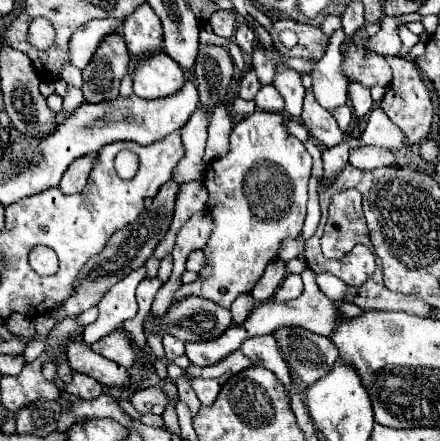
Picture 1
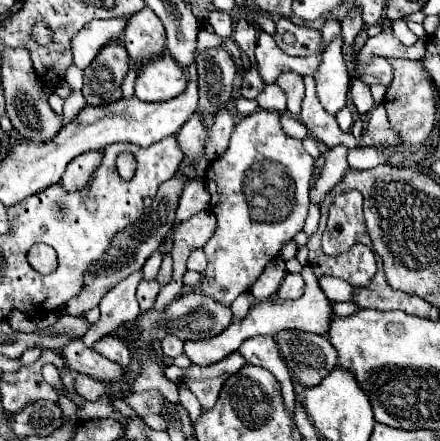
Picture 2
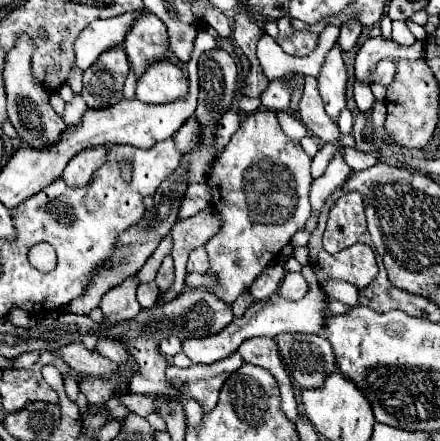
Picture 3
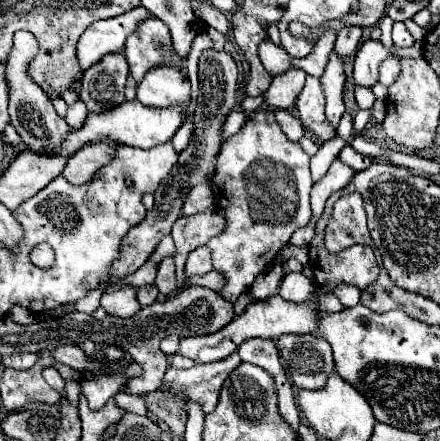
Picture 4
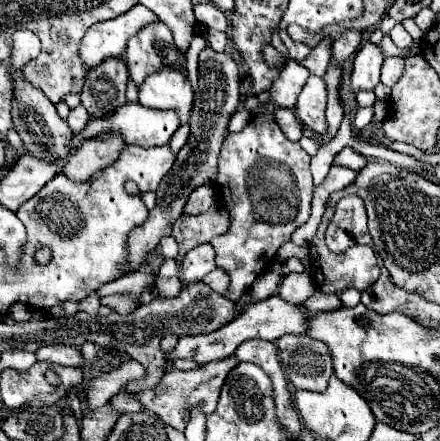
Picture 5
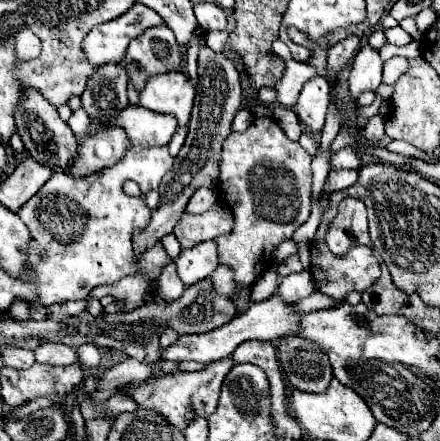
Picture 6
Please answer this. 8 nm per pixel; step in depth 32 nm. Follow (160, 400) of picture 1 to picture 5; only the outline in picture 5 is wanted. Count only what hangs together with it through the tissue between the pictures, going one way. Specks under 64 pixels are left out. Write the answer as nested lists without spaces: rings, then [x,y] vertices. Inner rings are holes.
[[[118,392],[116,396],[112,396],[110,404],[120,414],[124,414],[124,412],[140,412],[142,410],[142,404],[136,400],[136,396],[132,396],[128,392]]]

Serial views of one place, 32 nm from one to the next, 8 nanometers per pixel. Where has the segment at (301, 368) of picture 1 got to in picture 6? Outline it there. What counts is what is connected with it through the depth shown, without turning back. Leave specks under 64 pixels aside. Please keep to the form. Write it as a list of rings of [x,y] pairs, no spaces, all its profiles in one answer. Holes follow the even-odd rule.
[[[286,336],[278,346],[278,360],[290,386],[304,392],[324,392],[332,380],[328,356],[310,340]]]

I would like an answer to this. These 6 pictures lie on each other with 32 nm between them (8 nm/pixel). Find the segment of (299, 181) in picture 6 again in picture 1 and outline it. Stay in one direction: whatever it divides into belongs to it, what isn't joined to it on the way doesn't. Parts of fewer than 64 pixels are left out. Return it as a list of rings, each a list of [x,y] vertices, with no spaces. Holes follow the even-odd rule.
[[[256,110],[234,126],[228,154],[214,160],[210,170],[204,186],[210,194],[208,212],[214,218],[214,230],[204,246],[206,268],[196,282],[180,286],[174,300],[198,294],[230,308],[240,294],[254,288],[266,264],[278,256],[280,244],[302,232],[312,156],[298,138],[286,132],[280,112]]]

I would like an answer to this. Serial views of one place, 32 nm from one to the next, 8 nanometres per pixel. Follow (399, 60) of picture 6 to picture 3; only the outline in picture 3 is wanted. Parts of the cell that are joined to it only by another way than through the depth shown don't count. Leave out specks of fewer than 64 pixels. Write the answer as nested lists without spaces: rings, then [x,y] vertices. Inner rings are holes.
[[[380,60],[376,66],[376,82],[382,86],[390,86],[396,76],[396,62],[394,60]]]

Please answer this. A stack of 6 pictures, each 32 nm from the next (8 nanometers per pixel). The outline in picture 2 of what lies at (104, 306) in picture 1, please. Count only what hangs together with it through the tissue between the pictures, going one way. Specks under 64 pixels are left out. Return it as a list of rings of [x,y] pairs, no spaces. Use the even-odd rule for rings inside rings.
[[[136,272],[114,286],[98,305],[100,318],[90,326],[82,341],[88,348],[93,348],[100,338],[110,334],[122,322],[130,322],[140,314],[136,300],[136,286],[142,280],[142,272]]]

